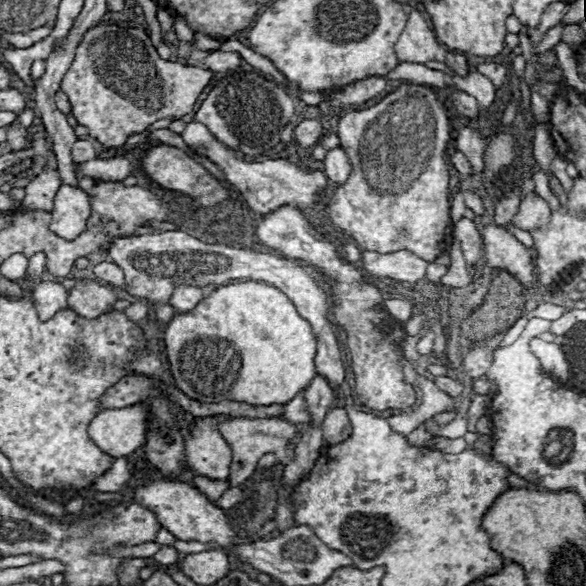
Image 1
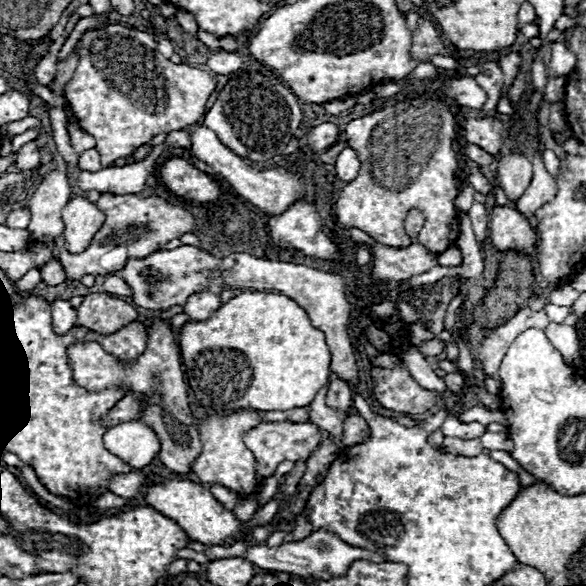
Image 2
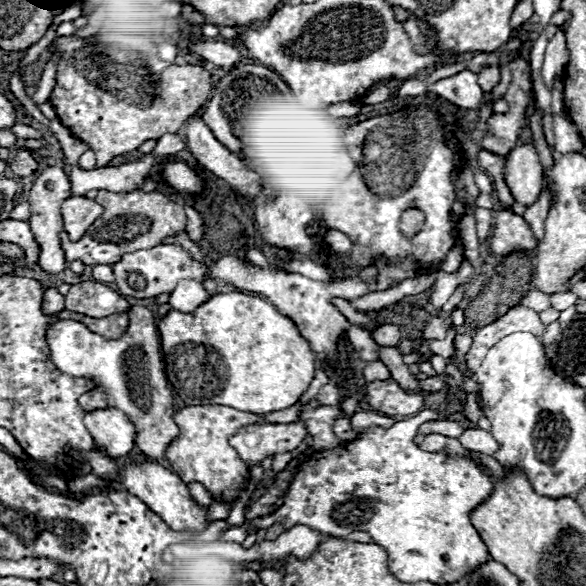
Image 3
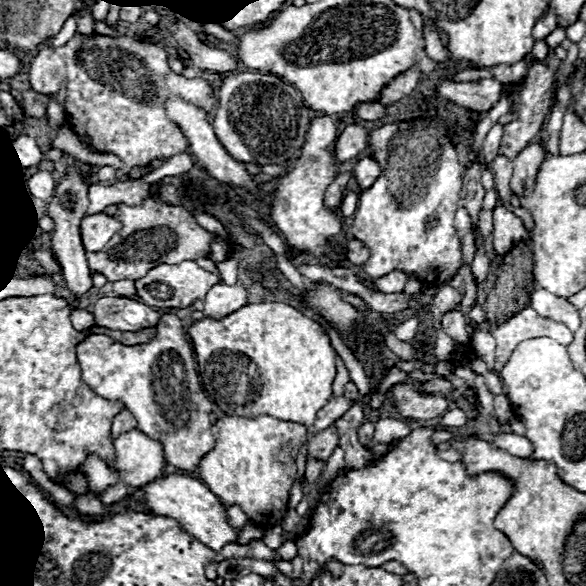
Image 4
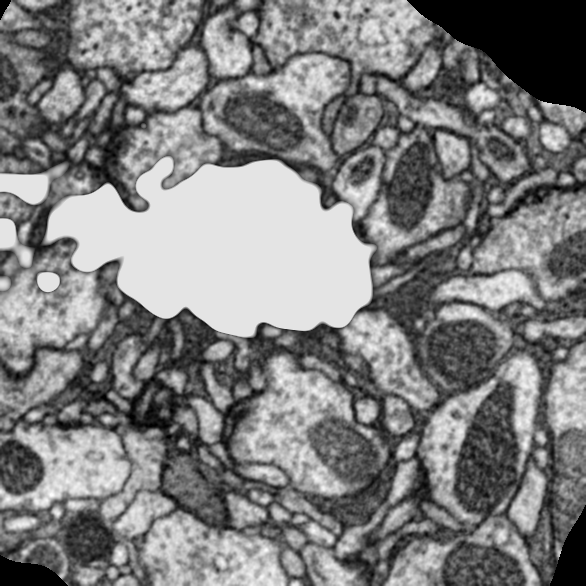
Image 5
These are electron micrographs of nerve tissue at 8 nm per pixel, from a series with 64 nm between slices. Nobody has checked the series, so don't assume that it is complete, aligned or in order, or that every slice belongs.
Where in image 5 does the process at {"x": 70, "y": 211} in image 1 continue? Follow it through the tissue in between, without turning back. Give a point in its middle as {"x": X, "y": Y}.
{"x": 452, "y": 151}

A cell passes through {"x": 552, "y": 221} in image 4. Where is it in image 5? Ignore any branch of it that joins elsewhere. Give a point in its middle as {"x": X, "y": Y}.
{"x": 197, "y": 573}

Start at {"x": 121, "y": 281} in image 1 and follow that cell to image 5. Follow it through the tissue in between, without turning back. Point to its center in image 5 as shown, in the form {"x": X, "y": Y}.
{"x": 385, "y": 138}

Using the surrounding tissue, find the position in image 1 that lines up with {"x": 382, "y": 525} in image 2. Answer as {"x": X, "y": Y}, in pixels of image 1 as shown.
{"x": 362, "y": 531}

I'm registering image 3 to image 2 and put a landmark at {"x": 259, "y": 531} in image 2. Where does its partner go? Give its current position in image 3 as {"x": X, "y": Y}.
{"x": 237, "y": 526}

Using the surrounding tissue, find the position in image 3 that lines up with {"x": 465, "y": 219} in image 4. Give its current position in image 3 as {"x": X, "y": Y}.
{"x": 458, "y": 216}

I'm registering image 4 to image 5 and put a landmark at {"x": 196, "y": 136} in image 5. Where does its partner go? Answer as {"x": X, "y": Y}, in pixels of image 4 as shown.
{"x": 218, "y": 451}

